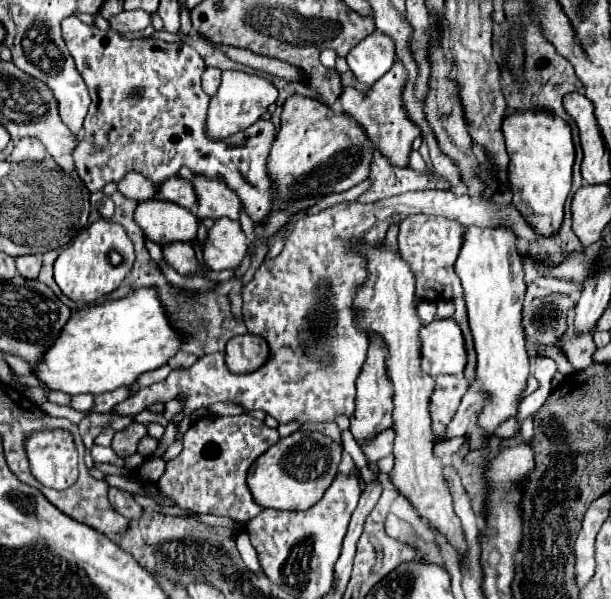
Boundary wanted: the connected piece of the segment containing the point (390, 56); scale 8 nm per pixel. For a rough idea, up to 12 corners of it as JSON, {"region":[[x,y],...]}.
{"region":[[375,31],[345,59],[359,83],[393,67],[395,45]]}

